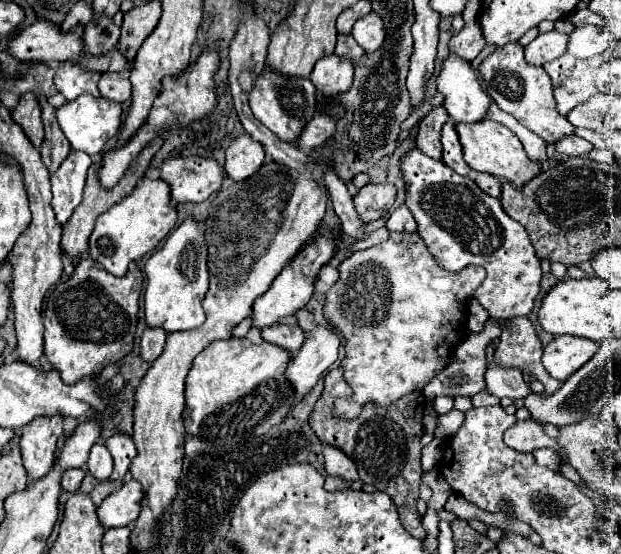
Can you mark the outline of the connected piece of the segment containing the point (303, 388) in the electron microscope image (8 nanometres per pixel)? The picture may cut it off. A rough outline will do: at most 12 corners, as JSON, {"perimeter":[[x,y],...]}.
{"perimeter":[[309,332],[285,380],[303,400],[337,360],[339,336]]}

